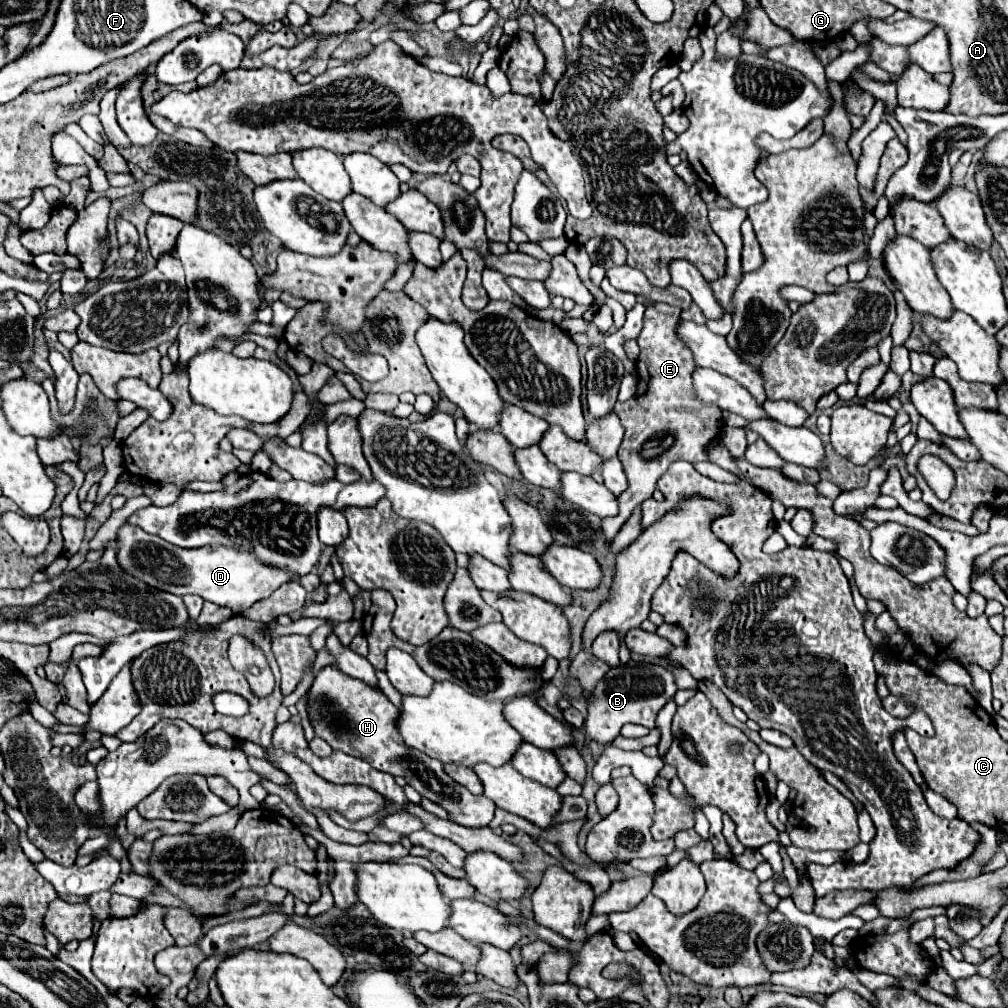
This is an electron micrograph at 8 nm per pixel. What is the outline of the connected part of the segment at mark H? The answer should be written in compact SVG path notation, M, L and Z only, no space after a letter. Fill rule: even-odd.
M324 666L316 674L306 694L306 710L316 730L316 736L324 738L334 750L342 750L350 756L364 758L376 770L390 772L392 776L404 776L406 782L424 796L420 802L424 810L438 818L448 819L449 815L445 811L448 810L452 820L462 826L468 828L488 826L488 822L494 818L494 810L496 810L494 802L488 802L488 798L484 798L482 794L474 796L464 786L448 778L440 762L404 744L404 740L396 730L396 716L398 716L396 706L400 706L400 692L390 684L384 670L376 670L376 676L380 688L368 686L358 678L348 678L348 674L344 674L336 666ZM384 694L388 694L388 698Z

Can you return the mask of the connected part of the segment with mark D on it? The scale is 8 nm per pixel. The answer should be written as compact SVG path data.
M124 524L116 536L118 552L116 560L128 574L140 578L146 576L146 584L158 590L172 592L176 596L198 594L208 602L232 608L234 614L248 610L254 602L268 598L280 584L290 580L290 574L270 568L256 560L252 554L238 552L230 546L204 546L186 550L166 540L146 534L138 526Z

